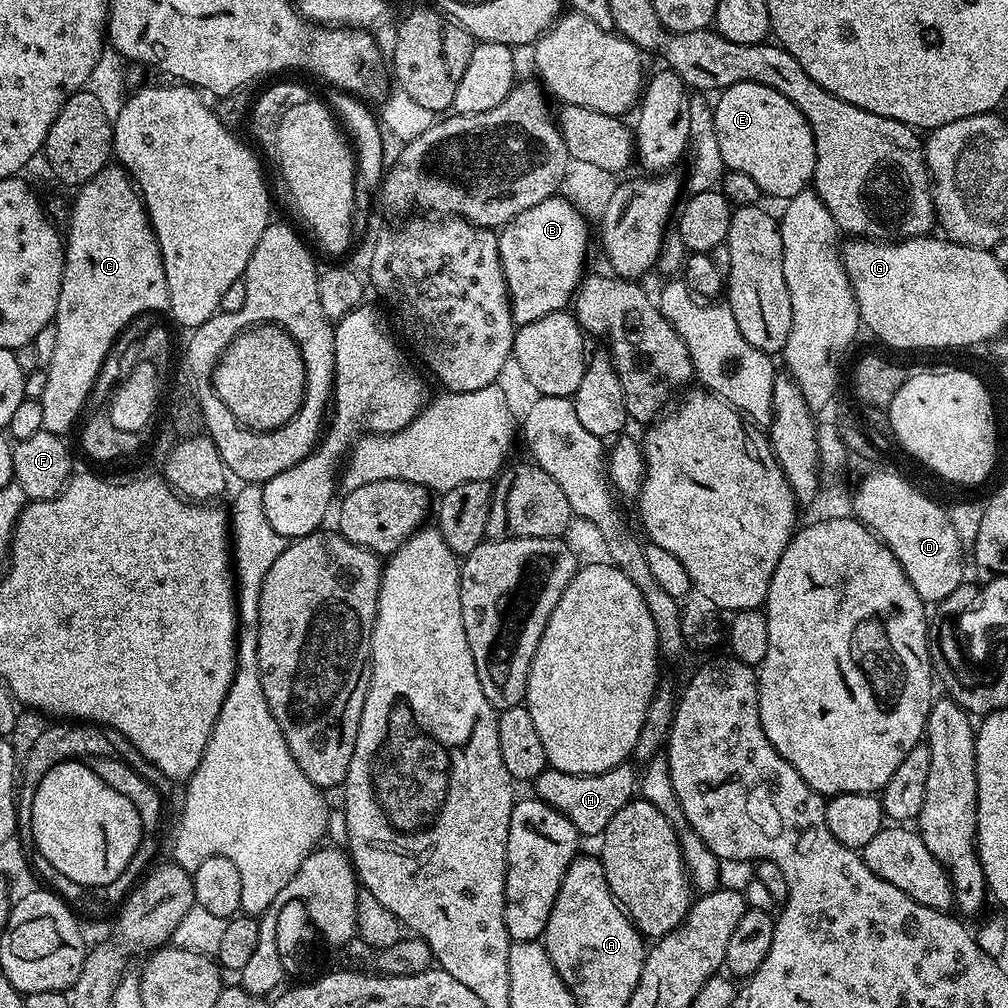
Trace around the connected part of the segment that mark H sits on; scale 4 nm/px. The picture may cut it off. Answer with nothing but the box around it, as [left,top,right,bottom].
[534,762,638,836]

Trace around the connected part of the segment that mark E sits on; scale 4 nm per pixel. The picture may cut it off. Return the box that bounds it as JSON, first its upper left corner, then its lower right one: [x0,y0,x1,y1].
[712,82,816,202]

